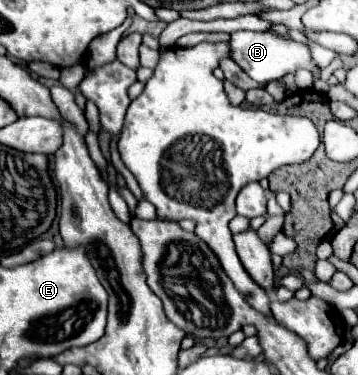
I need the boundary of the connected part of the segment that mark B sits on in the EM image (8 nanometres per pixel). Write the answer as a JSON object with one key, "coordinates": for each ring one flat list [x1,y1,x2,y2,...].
{"coordinates":[[234,32,230,40,230,58,258,84,268,84,272,80,280,80,288,72,296,72,298,68,306,68,310,72,320,72,320,68,314,64,308,46,286,40,280,36,274,36,270,32]]}

